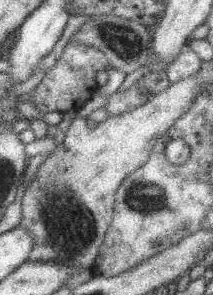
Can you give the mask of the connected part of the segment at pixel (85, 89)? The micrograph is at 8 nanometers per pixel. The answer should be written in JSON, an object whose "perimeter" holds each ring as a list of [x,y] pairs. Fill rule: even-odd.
{"perimeter":[[[72,40],[66,45],[57,64],[48,70],[42,82],[32,91],[33,104],[44,114],[51,111],[74,110],[78,112],[99,89],[96,82],[96,73],[98,71],[108,72],[110,69],[112,69],[112,66],[108,65],[105,53],[89,46],[76,44]]]}

